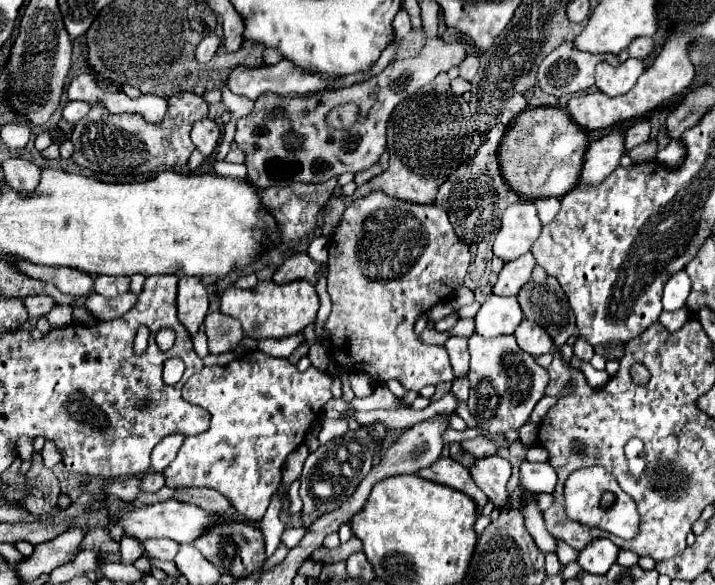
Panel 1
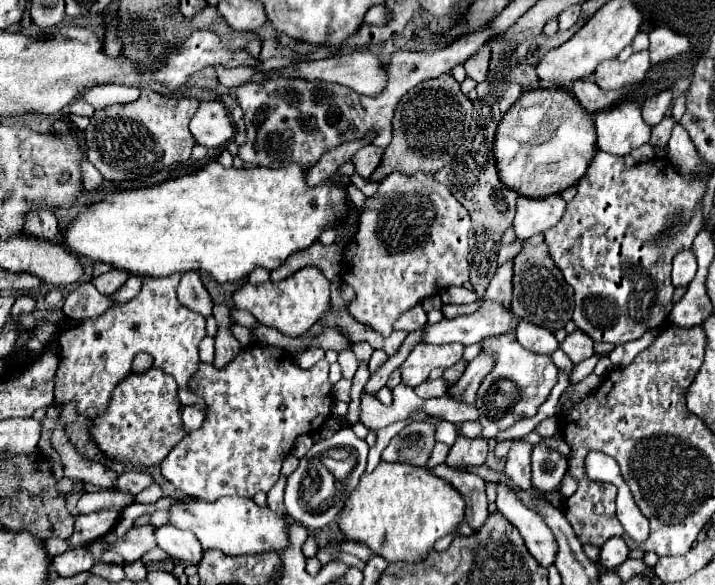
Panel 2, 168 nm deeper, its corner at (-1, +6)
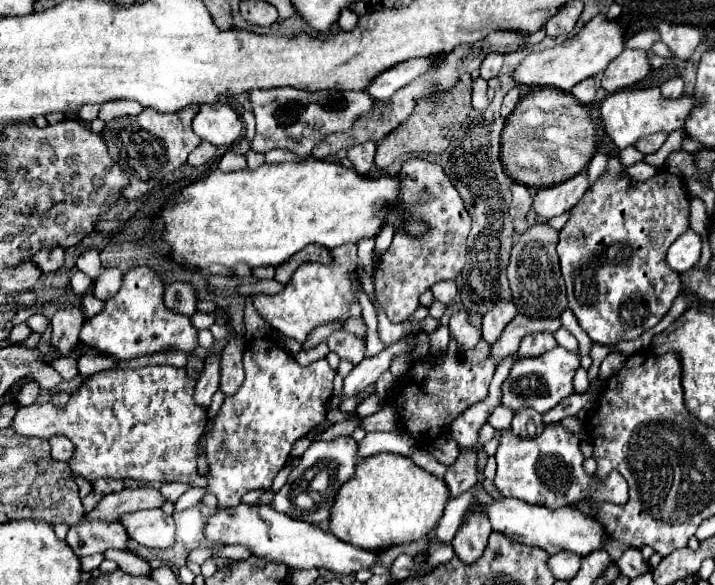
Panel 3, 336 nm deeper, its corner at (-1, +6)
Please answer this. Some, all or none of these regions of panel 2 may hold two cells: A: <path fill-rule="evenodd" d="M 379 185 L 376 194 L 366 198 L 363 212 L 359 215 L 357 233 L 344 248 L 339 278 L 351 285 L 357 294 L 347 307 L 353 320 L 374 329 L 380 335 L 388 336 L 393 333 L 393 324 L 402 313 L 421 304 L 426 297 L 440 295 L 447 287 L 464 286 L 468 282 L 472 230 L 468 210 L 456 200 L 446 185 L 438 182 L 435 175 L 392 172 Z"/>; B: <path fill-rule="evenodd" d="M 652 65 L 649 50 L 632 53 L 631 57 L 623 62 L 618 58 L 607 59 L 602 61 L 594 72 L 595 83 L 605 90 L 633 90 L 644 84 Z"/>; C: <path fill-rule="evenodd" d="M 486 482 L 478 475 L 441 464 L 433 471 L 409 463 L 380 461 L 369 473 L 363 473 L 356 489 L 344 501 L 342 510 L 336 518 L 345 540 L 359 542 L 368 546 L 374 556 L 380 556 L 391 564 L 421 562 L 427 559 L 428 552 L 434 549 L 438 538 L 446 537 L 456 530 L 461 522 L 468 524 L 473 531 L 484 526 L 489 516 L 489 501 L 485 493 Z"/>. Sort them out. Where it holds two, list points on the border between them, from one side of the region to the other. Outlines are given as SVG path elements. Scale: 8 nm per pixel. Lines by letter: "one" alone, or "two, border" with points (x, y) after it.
A: one
B: one
C: two, border (431, 472), (443, 478), (461, 496), (464, 504), (463, 521)

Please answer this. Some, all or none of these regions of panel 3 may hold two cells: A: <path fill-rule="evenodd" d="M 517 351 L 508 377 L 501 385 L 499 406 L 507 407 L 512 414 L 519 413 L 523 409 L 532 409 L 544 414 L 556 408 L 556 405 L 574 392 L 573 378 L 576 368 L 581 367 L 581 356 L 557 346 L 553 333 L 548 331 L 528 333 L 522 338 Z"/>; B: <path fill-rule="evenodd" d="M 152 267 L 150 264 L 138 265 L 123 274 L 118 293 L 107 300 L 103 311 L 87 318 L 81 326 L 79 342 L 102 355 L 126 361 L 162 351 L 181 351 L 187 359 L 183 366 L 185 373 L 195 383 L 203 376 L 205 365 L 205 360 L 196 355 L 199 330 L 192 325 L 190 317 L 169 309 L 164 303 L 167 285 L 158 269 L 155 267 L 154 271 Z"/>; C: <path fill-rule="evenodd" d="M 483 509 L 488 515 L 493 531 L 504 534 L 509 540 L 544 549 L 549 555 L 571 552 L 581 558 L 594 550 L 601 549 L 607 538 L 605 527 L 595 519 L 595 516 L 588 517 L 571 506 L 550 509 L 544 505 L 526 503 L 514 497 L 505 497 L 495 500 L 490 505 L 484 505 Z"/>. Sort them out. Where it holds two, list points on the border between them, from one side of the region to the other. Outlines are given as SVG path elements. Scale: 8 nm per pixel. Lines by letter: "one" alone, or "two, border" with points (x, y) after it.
A: two, border (557, 346), (553, 346), (538, 356), (517, 356)
B: one
C: one

